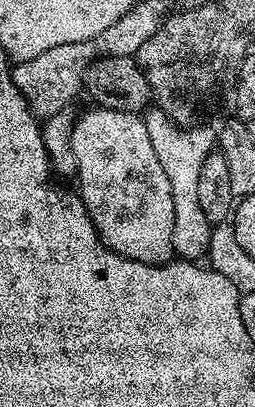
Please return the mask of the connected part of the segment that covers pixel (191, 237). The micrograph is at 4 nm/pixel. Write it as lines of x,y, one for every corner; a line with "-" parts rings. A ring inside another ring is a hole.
157,106
146,113
145,119
149,130
149,142
153,142
153,150
165,170
165,175
169,178
169,190
173,190
175,256
181,260
202,261
208,255
213,225
202,213
201,205
197,200
197,180
201,175
201,166
206,156
216,149
216,129
184,126
169,118
169,114
165,114

